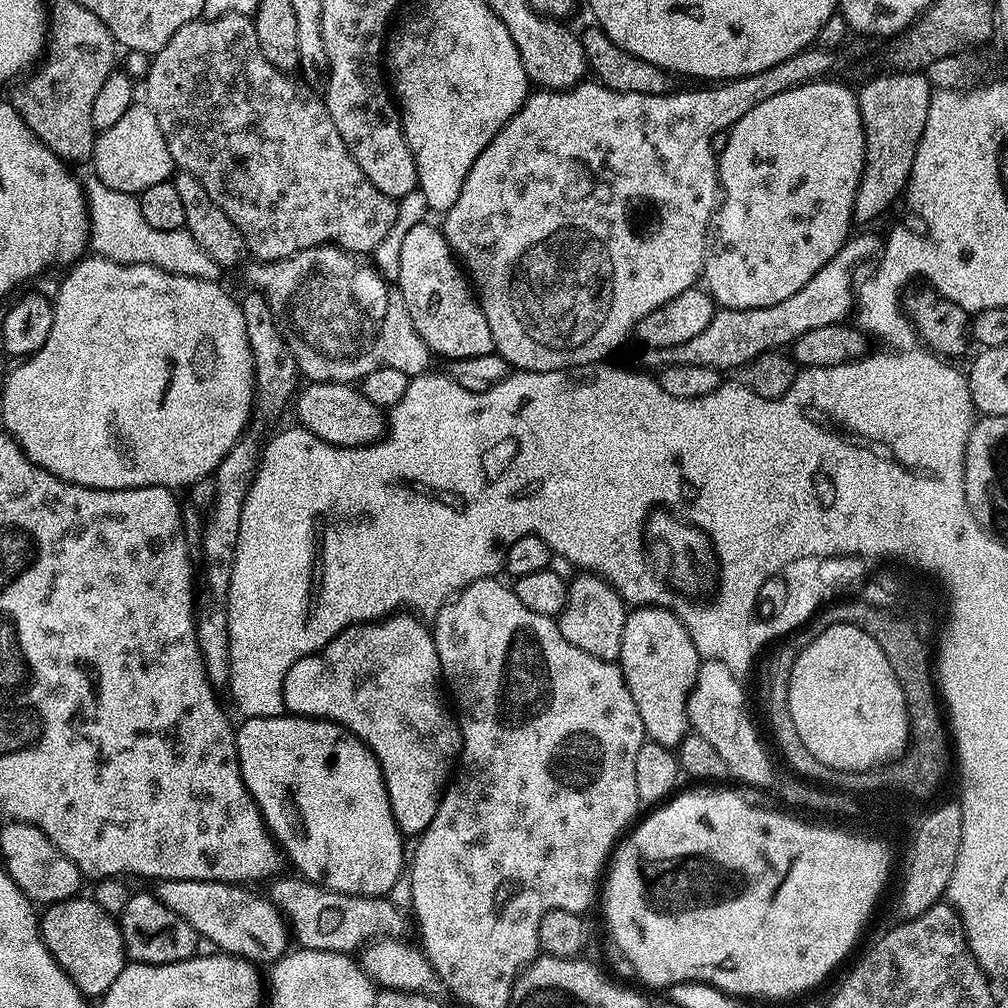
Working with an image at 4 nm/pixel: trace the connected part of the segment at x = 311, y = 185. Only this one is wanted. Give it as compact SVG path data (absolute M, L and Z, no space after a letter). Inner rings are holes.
M231 12L213 20L201 18L190 21L186 26L182 26L182 30L174 34L174 38L170 38L170 42L166 42L166 46L162 46L162 50L154 53L148 71L142 77L145 96L143 99L154 114L154 118L158 118L158 127L162 129L162 138L166 138L166 146L170 150L173 165L179 171L188 172L194 178L198 178L198 182L202 182L202 190L206 190L206 194L219 206L222 214L226 214L226 218L230 218L230 222L238 226L238 234L242 234L249 253L257 261L291 260L299 257L301 255L299 252L307 253L321 246L335 246L345 253L371 254L390 234L390 228L394 226L397 201L391 196L382 194L382 190L378 190L378 186L374 186L374 182L370 182L370 178L362 174L346 142L342 142L342 134L338 134L338 126L334 126L323 99L317 93L315 96L302 81L295 80L296 78L295 75L278 70L270 62L266 62L262 54L262 46L258 46L258 34L253 17Z

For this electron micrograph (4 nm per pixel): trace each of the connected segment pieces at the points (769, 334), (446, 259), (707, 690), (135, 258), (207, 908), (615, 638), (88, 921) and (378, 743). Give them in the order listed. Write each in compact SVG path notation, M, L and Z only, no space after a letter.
M864 230L861 236L853 235L798 290L798 294L790 294L782 302L774 302L774 306L762 306L761 308L751 308L750 310L734 310L733 308L720 308L714 318L710 318L710 324L702 330L695 338L690 338L690 342L682 342L682 346L670 346L669 348L644 348L645 369L653 368L659 370L670 366L710 366L727 370L727 368L740 368L752 363L757 356L763 352L783 349L791 345L806 330L818 330L818 326L830 326L849 319L848 315L853 315L854 301L858 296L858 279L856 271L867 262L868 259L879 257L882 252L881 237L876 237L874 233Z
M432 222L414 226L403 239L398 290L404 301L408 303L408 313L414 330L437 357L448 356L447 359L453 361L462 358L478 358L482 354L490 354L494 351L490 326L486 322L484 311L480 308L480 301L474 295L470 281L462 271L452 247L446 242L443 231L437 225L435 228Z
M704 660L696 675L696 685L688 696L688 723L695 735L706 738L724 759L729 773L744 784L760 788L772 780L772 760L756 733L756 724L748 713L748 700L739 684L737 673L722 662Z
M92 178L86 184L86 199L88 202L88 222L90 225L90 248L95 255L104 256L107 260L113 260L119 264L149 264L155 268L161 268L167 272L173 272L175 276L193 276L199 280L219 281L222 269L198 242L194 242L194 234L190 234L187 228L178 230L154 230L146 217L142 215L142 206L139 199L133 193L122 190L110 190L101 180Z
M162 880L155 885L154 895L174 914L194 926L197 937L210 938L221 953L240 956L243 960L275 962L289 951L290 929L267 895L251 892L251 887L223 884L213 880Z
M576 574L568 585L568 601L558 617L562 638L594 658L613 662L619 661L622 650L622 626L626 626L629 609L624 599L609 586L602 576L595 574Z
M73 898L47 905L45 912L48 913L39 917L40 937L44 939L44 944L58 966L62 966L82 995L86 998L100 998L106 990L110 990L114 978L122 974L126 963L124 939L117 917L102 910L95 899L84 899Z
M389 614L382 620L369 620L366 624L351 624L349 628L342 629L320 652L304 656L298 662L294 662L294 666L290 666L284 683L284 706L293 716L313 716L316 720L333 720L336 724L340 724L346 730L353 732L372 751L374 758L380 763L380 769L384 775L386 794L390 798L394 822L400 827L401 833L405 837L419 837L420 833L426 830L426 826L430 826L430 822L440 805L441 795L453 775L454 761L460 755L462 741L459 723L450 711L449 705L446 703L445 693L442 691L440 659L436 643L432 637L432 629L419 615Z

